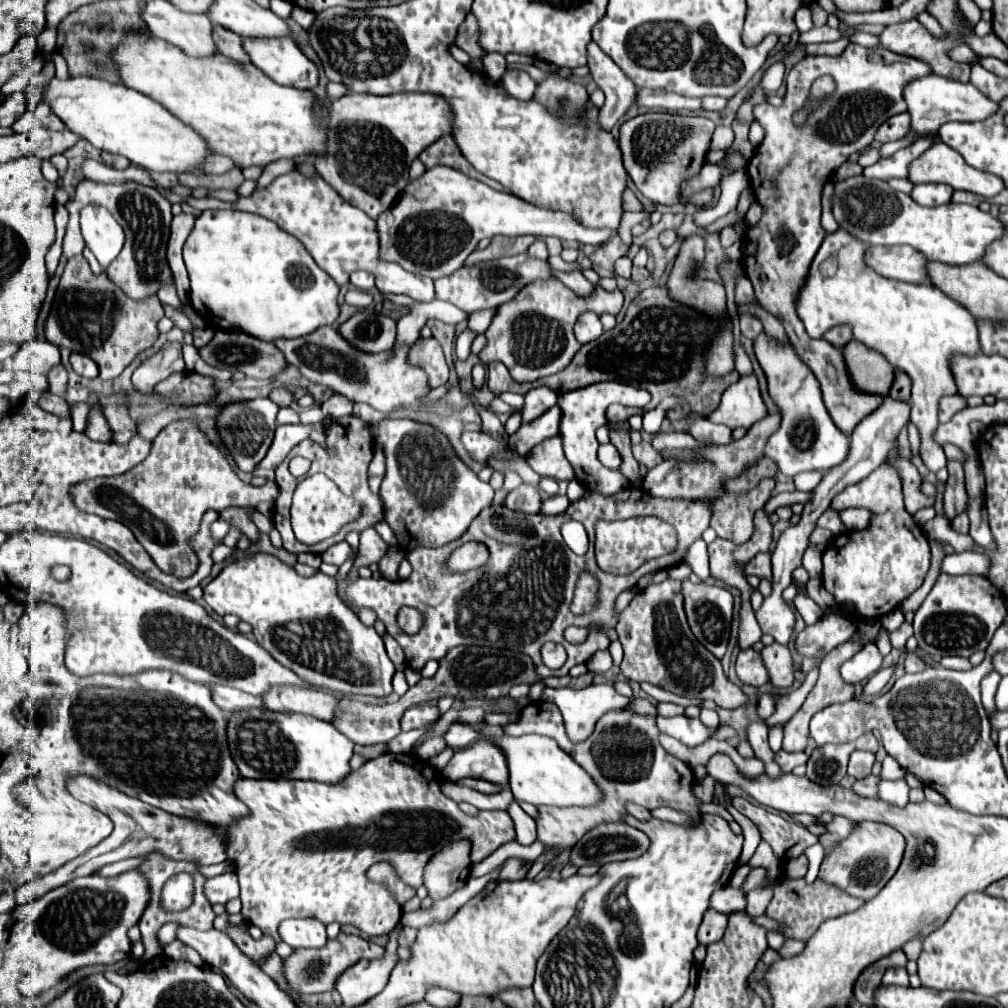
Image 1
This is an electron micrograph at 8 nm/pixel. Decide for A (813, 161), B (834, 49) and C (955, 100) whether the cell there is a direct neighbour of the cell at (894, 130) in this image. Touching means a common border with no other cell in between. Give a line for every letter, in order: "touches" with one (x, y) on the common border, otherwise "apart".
A: touches (887, 119)
B: apart
C: touches (907, 134)

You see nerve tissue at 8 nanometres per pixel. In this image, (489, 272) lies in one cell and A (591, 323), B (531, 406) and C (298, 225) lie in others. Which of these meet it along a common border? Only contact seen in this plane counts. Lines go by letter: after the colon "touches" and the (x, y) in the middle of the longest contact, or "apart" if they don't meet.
A: apart
B: apart
C: touches (434, 289)

